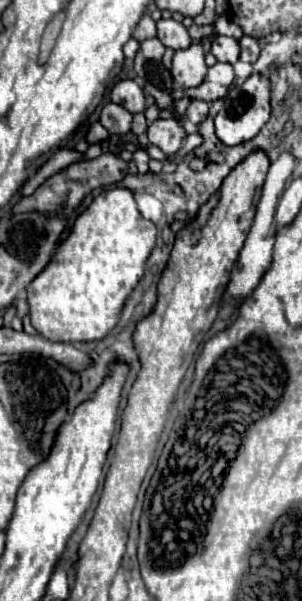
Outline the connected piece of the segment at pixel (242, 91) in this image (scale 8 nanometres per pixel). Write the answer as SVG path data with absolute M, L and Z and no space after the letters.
M252 74L242 86L236 86L226 94L224 106L214 118L216 136L226 146L244 144L260 132L260 128L268 122L268 118L270 118L270 84L268 84L268 78L262 78L260 74Z

